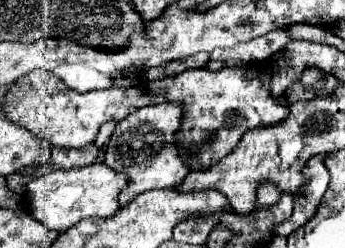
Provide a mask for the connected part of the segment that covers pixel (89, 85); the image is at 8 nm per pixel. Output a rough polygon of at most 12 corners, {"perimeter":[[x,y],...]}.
{"perimeter":[[62,64],[54,74],[76,92],[112,86],[84,64]]}

